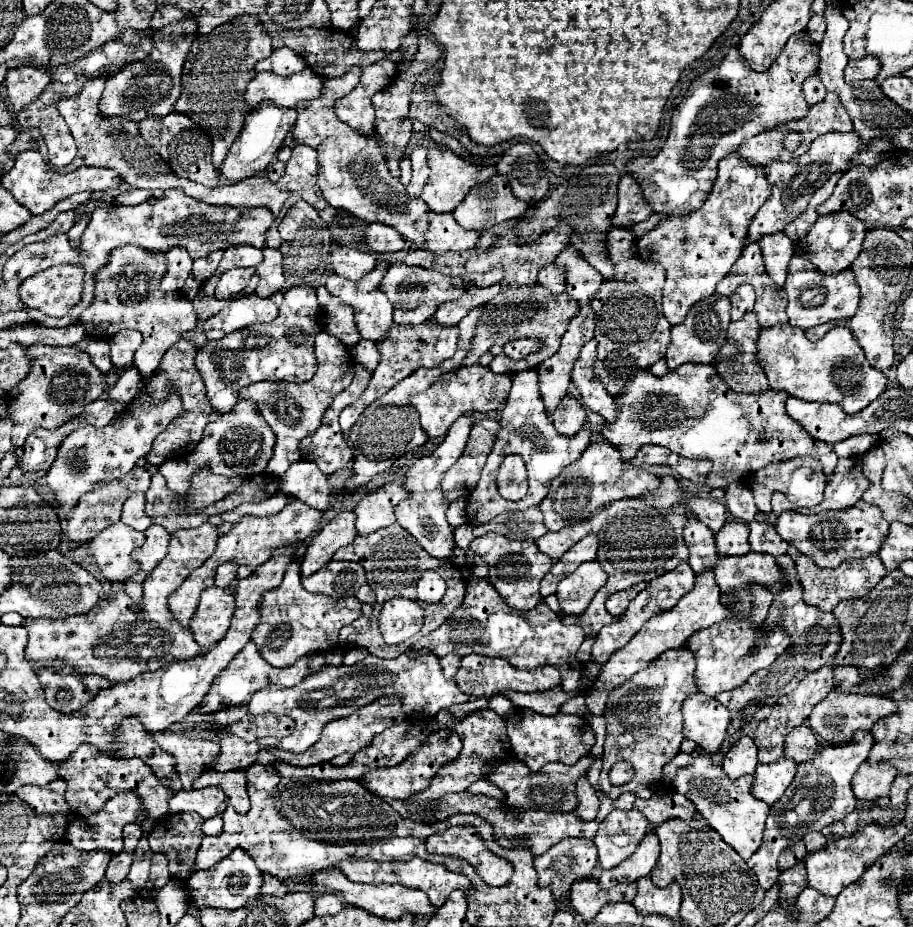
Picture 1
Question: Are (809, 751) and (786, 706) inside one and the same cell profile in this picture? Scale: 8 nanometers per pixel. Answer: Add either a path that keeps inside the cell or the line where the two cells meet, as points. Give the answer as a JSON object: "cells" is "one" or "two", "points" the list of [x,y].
{"cells":"two","points":[[784,756],[784,745],[788,733],[790,733],[790,731],[794,729],[794,727],[803,724],[808,724]]}

